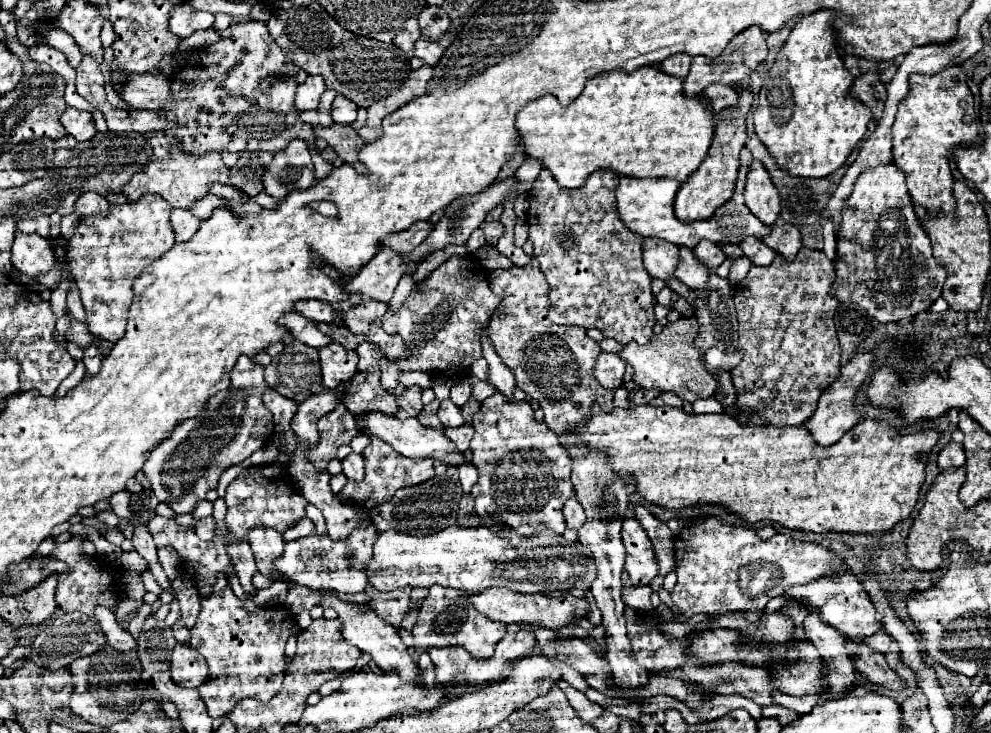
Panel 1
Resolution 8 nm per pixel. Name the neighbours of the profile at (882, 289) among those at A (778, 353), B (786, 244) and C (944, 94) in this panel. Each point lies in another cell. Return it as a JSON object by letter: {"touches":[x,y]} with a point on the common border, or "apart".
{"A":{"touches":[831,283]},"B":"apart","C":{"touches":[905,178]}}

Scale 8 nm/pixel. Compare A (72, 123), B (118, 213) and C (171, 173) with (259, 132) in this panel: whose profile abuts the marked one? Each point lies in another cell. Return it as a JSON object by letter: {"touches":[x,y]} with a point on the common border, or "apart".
{"A":"apart","B":"apart","C":{"touches":[202,153]}}

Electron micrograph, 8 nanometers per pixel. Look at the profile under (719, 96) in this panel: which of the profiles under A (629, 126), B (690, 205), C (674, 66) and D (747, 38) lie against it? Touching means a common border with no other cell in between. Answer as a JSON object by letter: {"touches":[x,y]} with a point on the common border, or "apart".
{"A":{"touches":[707,102]},"B":{"touches":[731,105]},"C":"apart","D":{"touches":[719,82]}}

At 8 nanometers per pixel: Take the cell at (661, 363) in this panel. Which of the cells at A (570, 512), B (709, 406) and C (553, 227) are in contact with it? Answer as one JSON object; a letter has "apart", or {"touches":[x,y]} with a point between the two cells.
{"A":"apart","B":{"touches":[702,397]},"C":{"touches":[638,342]}}

